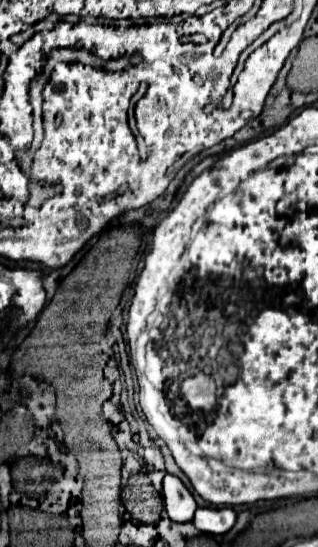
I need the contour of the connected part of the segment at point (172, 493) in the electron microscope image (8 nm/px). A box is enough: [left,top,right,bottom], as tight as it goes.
[164,475,196,523]

